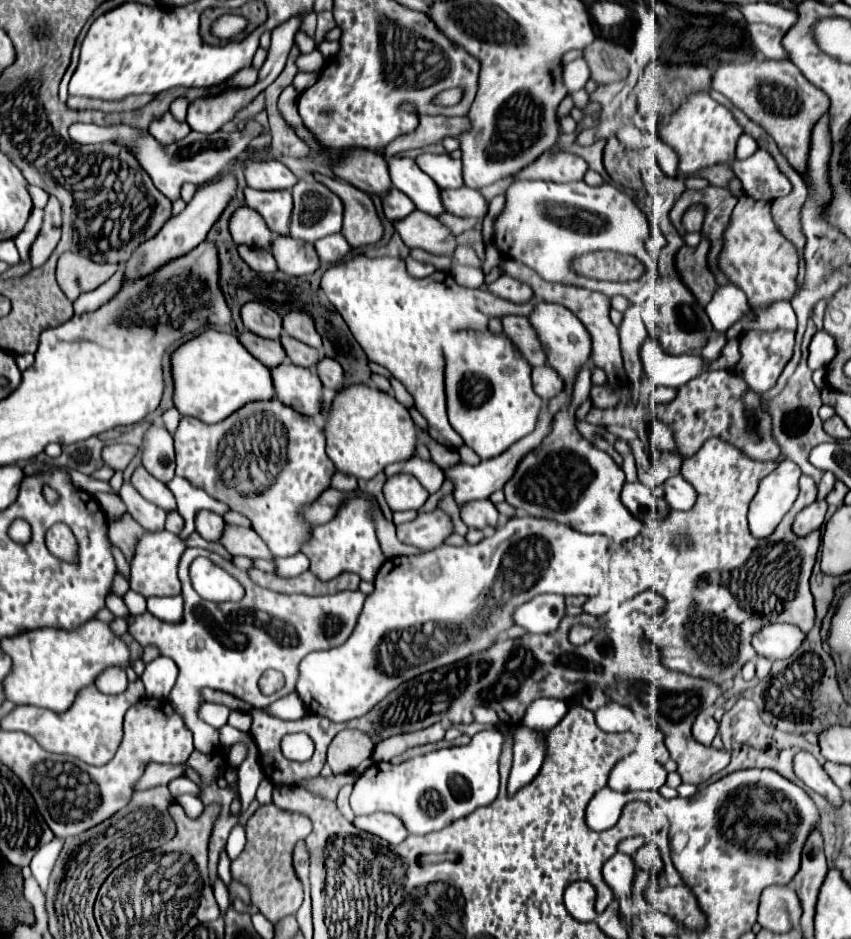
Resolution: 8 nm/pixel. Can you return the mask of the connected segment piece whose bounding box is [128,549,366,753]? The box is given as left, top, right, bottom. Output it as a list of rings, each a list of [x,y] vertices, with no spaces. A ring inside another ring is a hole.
[[[186,549],[180,567],[182,597],[186,605],[184,619],[178,625],[158,621],[144,613],[140,617],[128,617],[128,633],[142,645],[154,645],[162,657],[170,657],[180,673],[178,681],[168,697],[172,709],[182,717],[186,727],[194,735],[194,747],[202,753],[214,753],[220,747],[219,732],[198,717],[198,709],[204,703],[202,689],[216,689],[230,693],[252,707],[268,707],[280,697],[294,691],[298,679],[298,663],[312,651],[326,651],[342,645],[354,631],[366,595],[362,591],[340,591],[334,595],[310,597],[310,595],[286,595],[264,589],[246,577],[230,559],[224,559],[206,549]],[[196,557],[208,557],[218,567],[234,575],[246,589],[246,595],[238,603],[212,603],[202,599],[190,583],[190,563]],[[276,669],[284,673],[286,685],[274,695],[264,695],[258,689],[258,681],[264,671]]]

